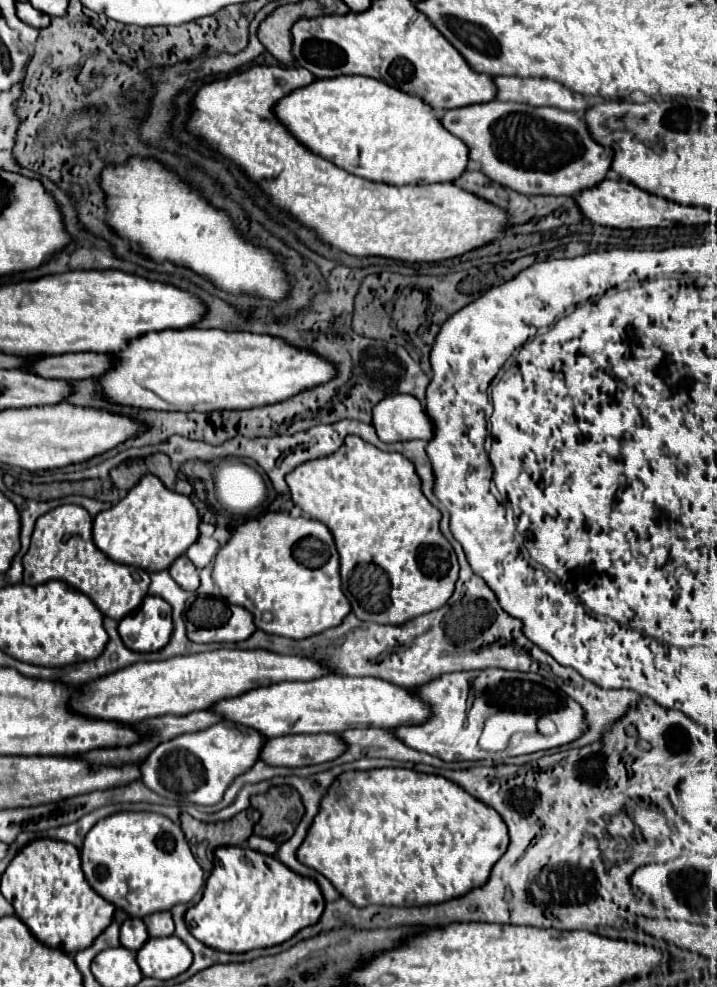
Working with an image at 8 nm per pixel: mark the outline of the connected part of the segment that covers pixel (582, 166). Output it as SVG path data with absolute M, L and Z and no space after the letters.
M489 101L451 109L441 121L469 145L471 161L479 163L485 175L523 195L577 195L601 183L611 169L613 149L599 145L589 135L583 117L571 111Z

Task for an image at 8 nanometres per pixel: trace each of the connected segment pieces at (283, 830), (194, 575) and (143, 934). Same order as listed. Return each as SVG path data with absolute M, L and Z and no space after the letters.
M291 785L271 787L263 795L253 795L251 807L261 813L259 823L253 827L255 835L267 837L277 845L291 839L303 817L301 797Z
M181 555L179 559L173 561L173 565L169 567L169 575L185 591L195 591L199 587L199 571L195 569L195 565L185 555Z
M131 917L121 925L121 945L131 949L131 951L139 951L141 945L149 939L147 935L147 927L139 917Z

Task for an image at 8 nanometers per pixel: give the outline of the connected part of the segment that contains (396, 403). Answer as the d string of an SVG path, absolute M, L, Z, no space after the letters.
M391 395L373 407L373 427L383 443L423 439L433 435L433 423L413 395Z

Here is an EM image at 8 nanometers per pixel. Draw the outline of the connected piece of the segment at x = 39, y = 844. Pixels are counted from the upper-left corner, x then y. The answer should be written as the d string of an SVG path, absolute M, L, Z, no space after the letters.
M55 839L29 841L1 875L1 893L41 943L69 955L87 949L107 929L115 911L115 905L97 895L85 881L79 849Z

